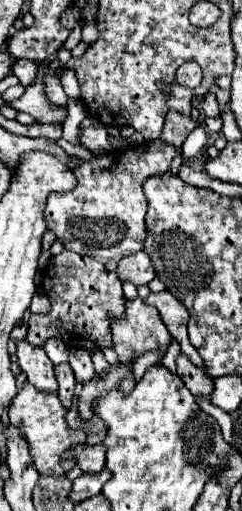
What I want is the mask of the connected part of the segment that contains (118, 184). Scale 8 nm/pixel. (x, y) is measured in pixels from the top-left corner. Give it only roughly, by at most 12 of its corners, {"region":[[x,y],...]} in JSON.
{"region":[[161,139],[79,159],[47,197],[47,229],[103,265],[141,251],[143,179],[181,149]]}

